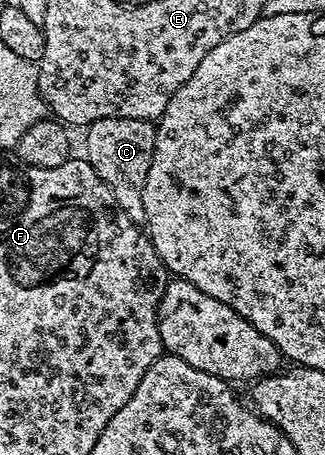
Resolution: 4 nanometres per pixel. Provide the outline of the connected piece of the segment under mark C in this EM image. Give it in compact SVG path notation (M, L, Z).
M101 118L86 125L87 152L85 158L93 170L109 186L117 206L136 226L146 225L145 178L149 178L149 166L153 166L156 125L150 120L137 118Z

